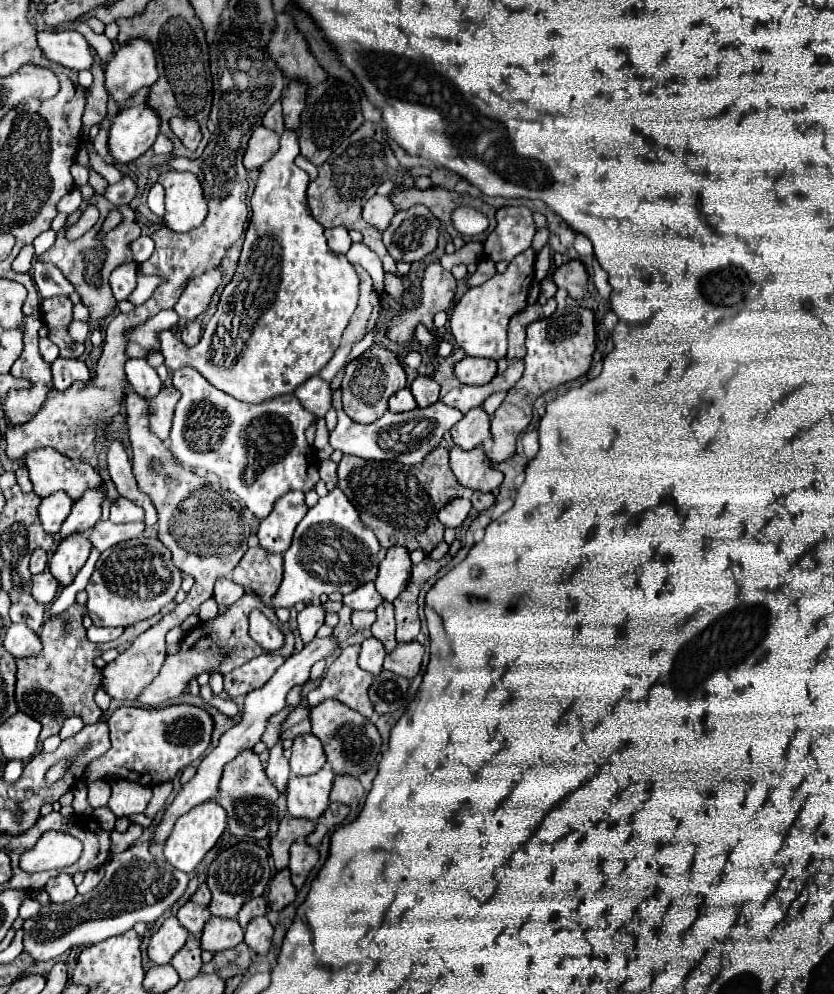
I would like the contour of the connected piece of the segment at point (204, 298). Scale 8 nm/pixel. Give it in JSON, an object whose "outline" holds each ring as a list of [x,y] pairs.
{"outline":[[[213,268],[193,280],[189,280],[174,310],[183,320],[195,320],[209,306],[213,292],[221,284],[221,268]]]}

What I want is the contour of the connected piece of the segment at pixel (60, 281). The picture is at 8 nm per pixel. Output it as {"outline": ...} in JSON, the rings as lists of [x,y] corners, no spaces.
{"outline":[[[37,260],[31,272],[33,272],[33,280],[43,298],[69,296],[75,290],[73,284],[63,276],[61,270],[52,264]]]}

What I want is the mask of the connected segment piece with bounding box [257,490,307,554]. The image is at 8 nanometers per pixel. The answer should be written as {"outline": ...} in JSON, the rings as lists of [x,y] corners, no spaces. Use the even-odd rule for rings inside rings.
{"outline":[[[287,492],[285,496],[281,496],[273,508],[273,512],[261,520],[259,526],[259,544],[267,550],[267,552],[285,552],[291,544],[293,532],[297,528],[297,524],[303,520],[307,512],[307,504],[305,504],[305,494],[303,492]]]}

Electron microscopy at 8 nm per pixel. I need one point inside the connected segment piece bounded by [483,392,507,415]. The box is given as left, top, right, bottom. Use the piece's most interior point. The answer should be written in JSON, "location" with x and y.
{"location":[495,400]}

